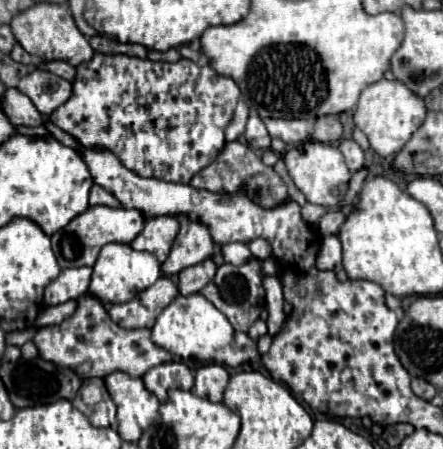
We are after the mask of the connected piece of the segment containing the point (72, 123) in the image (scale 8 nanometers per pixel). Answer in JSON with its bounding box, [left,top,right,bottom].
[49,52,241,184]

